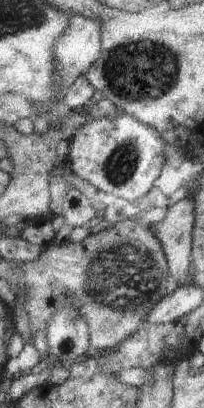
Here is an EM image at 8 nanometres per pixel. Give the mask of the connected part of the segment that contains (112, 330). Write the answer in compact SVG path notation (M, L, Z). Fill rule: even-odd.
M127 220L121 226L110 226L98 233L92 233L84 242L72 242L72 244L60 244L50 242L43 246L42 256L34 262L22 263L24 282L26 282L26 306L28 306L28 320L32 328L32 336L41 332L45 334L52 316L68 304L68 300L74 302L74 306L80 310L80 316L90 326L90 342L92 348L100 350L115 349L122 341L134 336L144 324L146 314L152 312L152 308L162 302L166 296L170 296L170 264L164 252L162 242L158 235L150 230L150 224L141 220Z

